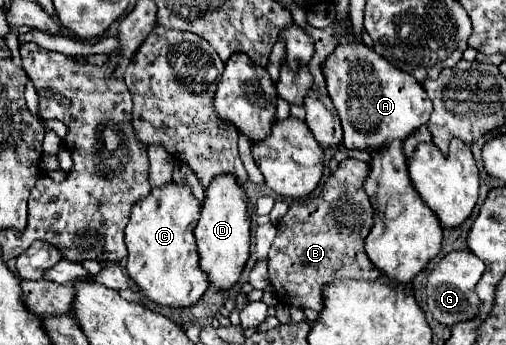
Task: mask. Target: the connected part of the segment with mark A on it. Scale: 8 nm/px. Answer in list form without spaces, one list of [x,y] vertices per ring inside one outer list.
[[[353,41],[353,47],[341,47],[341,51],[333,51],[327,59],[329,63],[323,63],[323,73],[329,97],[343,125],[347,149],[383,149],[393,141],[405,141],[429,121],[433,105],[421,83],[397,71],[389,61],[375,55],[373,49]]]

